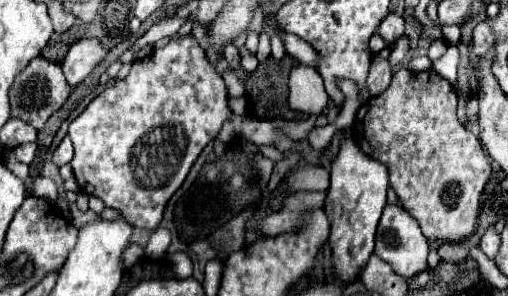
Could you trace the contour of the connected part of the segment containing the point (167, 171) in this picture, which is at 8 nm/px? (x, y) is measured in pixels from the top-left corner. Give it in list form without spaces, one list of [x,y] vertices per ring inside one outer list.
[[[189,35],[169,41],[165,47],[155,49],[151,55],[137,59],[131,65],[131,71],[109,85],[101,95],[97,95],[87,109],[69,125],[69,137],[75,145],[75,157],[71,161],[75,179],[81,193],[103,199],[105,207],[119,211],[133,227],[153,231],[163,219],[163,211],[171,195],[183,185],[191,165],[205,149],[209,141],[215,139],[225,119],[233,119],[235,133],[253,141],[255,145],[269,145],[279,151],[289,151],[301,155],[305,161],[327,165],[323,151],[315,151],[307,139],[287,139],[287,135],[267,119],[237,117],[227,105],[227,89],[223,77],[217,73],[217,67],[207,59],[203,47]]]

